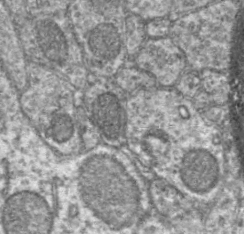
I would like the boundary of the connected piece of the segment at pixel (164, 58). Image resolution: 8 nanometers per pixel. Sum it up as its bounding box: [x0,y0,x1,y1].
[133,36,188,88]

